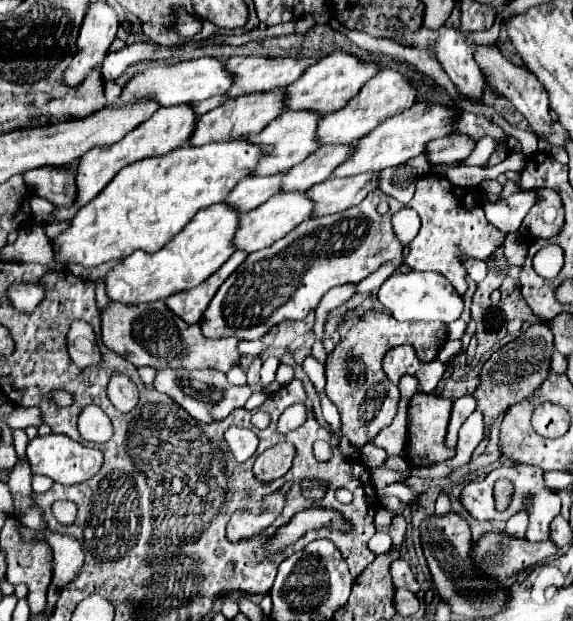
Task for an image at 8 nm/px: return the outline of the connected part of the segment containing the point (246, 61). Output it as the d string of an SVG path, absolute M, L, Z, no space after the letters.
M322 54L310 56L310 58L294 58L294 56L274 56L274 58L266 58L266 56L232 56L228 60L224 60L224 68L234 76L234 86L228 90L228 98L236 98L236 96L244 96L250 92L266 92L272 88L286 88L288 84L296 82L302 72L306 68L310 68L312 64L316 64L320 58L324 58Z

